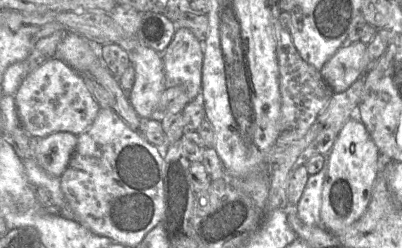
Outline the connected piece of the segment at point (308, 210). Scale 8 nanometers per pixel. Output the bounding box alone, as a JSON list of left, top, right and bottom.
[292,164,326,225]

